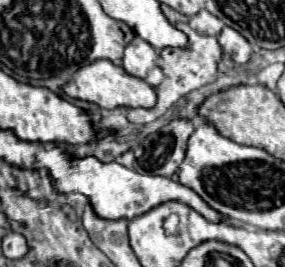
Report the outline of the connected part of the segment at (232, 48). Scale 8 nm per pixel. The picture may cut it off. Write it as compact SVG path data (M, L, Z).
M224 27L220 37L218 37L220 47L224 49L224 53L234 61L234 63L246 63L252 55L252 47L250 43L232 27Z

